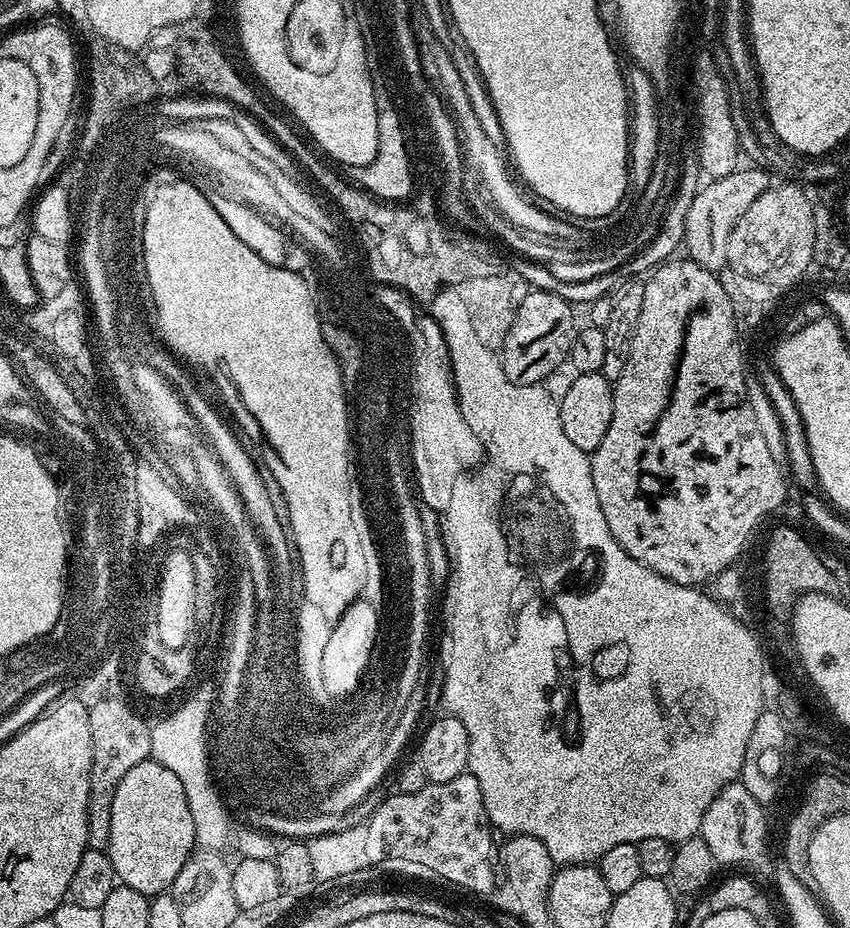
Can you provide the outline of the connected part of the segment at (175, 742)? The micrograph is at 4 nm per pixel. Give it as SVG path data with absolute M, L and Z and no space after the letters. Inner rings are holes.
M189 706L179 714L173 710L169 711L162 722L151 725L151 730L151 759L166 766L166 770L178 774L178 782L182 782L182 790L186 790L186 802L194 818L197 845L209 852L221 854L233 852L233 857L242 860L246 858L273 859L278 851L278 844L267 836L267 831L257 830L241 822L236 816L237 821L231 816L233 813L214 779L213 769L210 767L210 755L204 751L204 736L201 736L202 709L198 706Z

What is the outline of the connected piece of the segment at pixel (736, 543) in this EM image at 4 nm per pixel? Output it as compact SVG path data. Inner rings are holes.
M724 392L720 400L724 400L724 404L703 404L703 402L674 404L669 399L665 399L664 404L668 407L666 440L660 438L660 440L650 440L650 444L628 446L622 436L616 436L614 430L606 430L606 438L602 438L602 442L590 456L594 490L598 494L602 514L606 514L606 526L610 526L610 534L636 561L642 562L648 569L662 574L666 579L688 587L703 585L702 582L711 581L719 573L731 567L754 530L761 524L764 515L774 511L790 492L790 488L780 488L780 476L776 476L776 468L772 468L772 456L768 456L768 448L764 448L764 440L760 440L760 432L756 432L756 424L752 424L752 412L748 412L748 408L732 408L732 400L728 400L728 392Z

